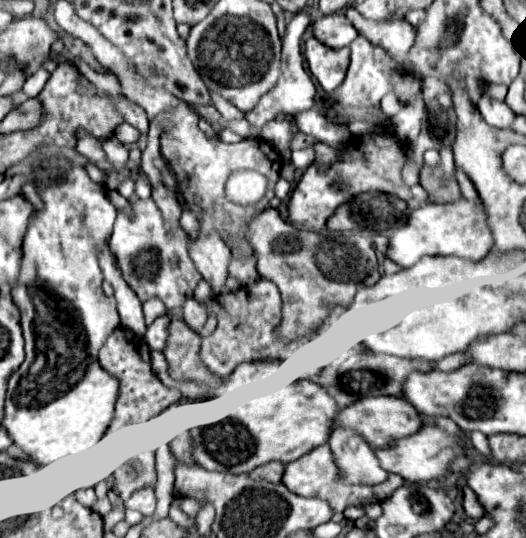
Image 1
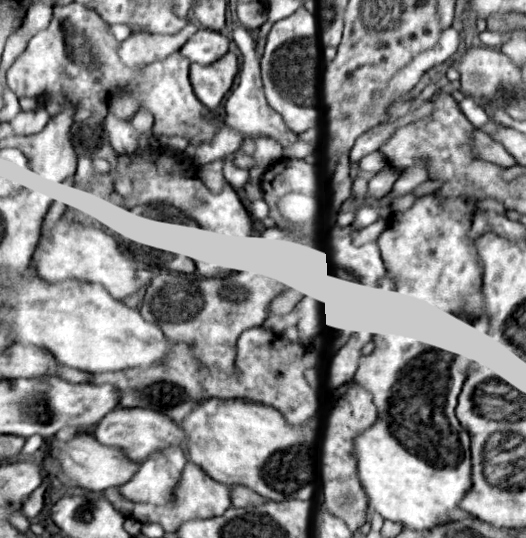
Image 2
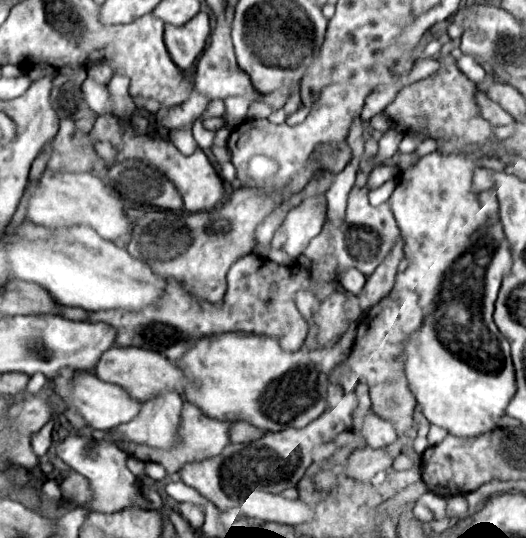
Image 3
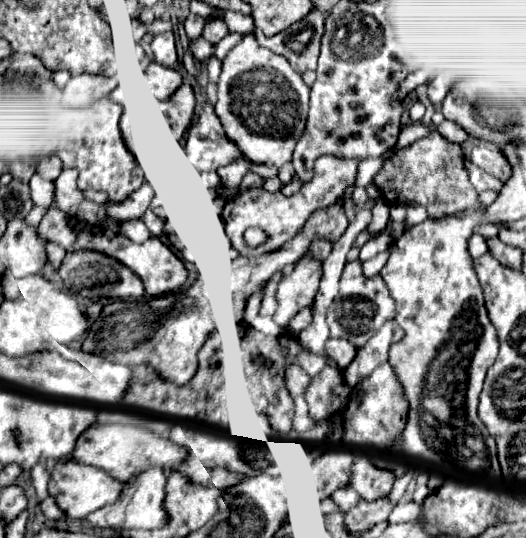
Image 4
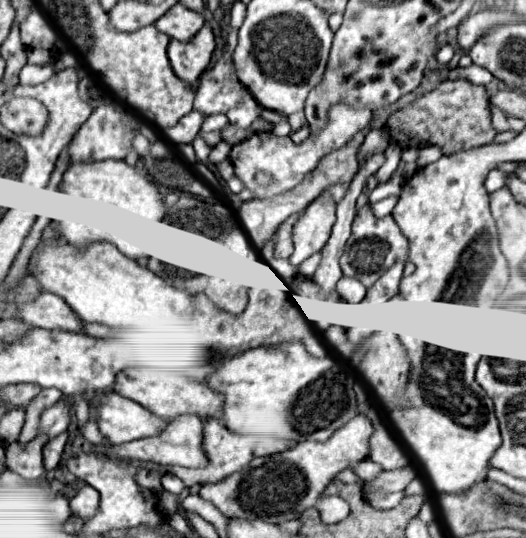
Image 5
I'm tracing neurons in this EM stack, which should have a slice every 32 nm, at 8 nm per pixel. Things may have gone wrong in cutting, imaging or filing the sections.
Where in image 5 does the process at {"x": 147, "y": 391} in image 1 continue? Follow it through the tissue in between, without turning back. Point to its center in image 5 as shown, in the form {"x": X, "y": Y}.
{"x": 379, "y": 375}

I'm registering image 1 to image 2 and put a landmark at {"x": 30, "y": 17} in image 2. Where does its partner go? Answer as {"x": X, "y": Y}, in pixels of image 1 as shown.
{"x": 499, "y": 4}

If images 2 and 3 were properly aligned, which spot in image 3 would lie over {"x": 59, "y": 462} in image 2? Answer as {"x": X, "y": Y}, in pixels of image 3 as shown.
{"x": 64, "y": 399}

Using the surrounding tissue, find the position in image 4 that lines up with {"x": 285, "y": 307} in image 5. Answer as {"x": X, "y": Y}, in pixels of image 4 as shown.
{"x": 249, "y": 370}

